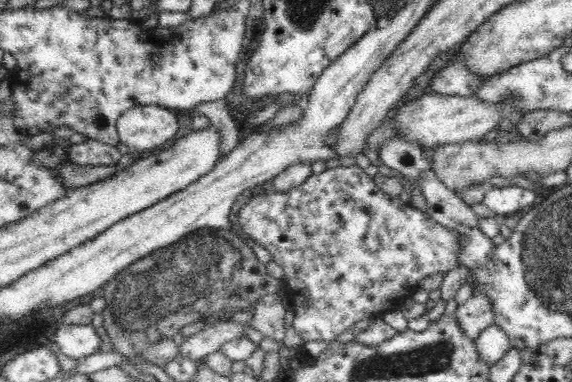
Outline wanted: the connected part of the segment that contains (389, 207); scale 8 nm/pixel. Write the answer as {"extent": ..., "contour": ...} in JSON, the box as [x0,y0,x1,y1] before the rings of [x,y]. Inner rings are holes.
{"extent":[238,166,460,343],"contour":[[[338,166],[326,169],[320,174],[310,175],[302,184],[293,187],[288,192],[272,192],[268,189],[258,196],[254,196],[242,206],[238,214],[238,223],[243,226],[243,232],[252,238],[258,244],[266,247],[266,250],[272,254],[272,260],[279,264],[284,271],[282,282],[286,287],[286,293],[292,302],[295,316],[293,318],[293,327],[295,331],[304,339],[306,343],[310,341],[334,341],[346,330],[350,330],[358,320],[372,319],[376,316],[383,317],[385,313],[392,310],[399,310],[406,298],[410,297],[414,291],[418,290],[418,283],[424,280],[426,276],[432,276],[437,272],[447,273],[452,268],[460,266],[460,233],[448,229],[448,227],[436,223],[432,217],[420,210],[416,210],[405,204],[398,197],[392,197],[382,192],[376,185],[374,179],[370,177],[364,169],[356,166]]]}

